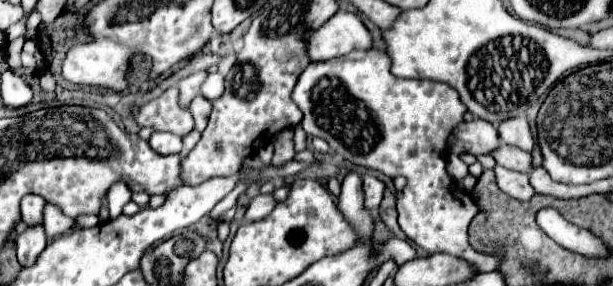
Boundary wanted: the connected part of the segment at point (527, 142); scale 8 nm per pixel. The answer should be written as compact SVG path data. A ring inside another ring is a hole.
M513 117L499 125L499 137L503 143L531 151L535 147L535 139L531 135L531 127L527 117Z

